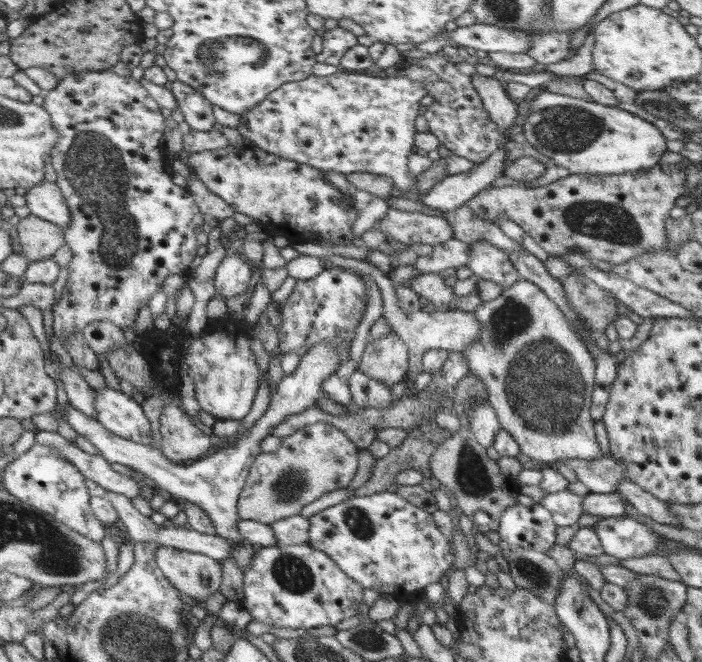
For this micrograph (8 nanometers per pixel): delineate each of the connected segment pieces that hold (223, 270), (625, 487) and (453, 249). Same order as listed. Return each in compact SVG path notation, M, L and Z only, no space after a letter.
M225 256L214 276L214 288L220 298L234 298L247 292L251 277L252 266L244 256Z
M621 480L617 483L617 492L627 499L629 505L640 515L658 524L678 528L679 521L672 517L664 502L646 493L640 486L628 480Z
M452 237L442 244L435 244L432 253L418 257L412 266L418 268L423 274L438 274L450 268L457 270L467 264L468 251L470 251L468 244Z

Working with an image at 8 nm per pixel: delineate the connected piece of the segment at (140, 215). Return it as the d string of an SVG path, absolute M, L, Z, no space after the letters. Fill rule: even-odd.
M110 70L103 72L79 71L62 78L54 89L43 94L43 98L44 103L42 103L41 107L48 112L51 126L57 133L56 145L54 145L54 149L50 153L52 166L57 176L55 183L61 190L62 196L66 200L66 204L68 204L68 210L70 210L70 221L68 221L66 231L63 232L64 242L72 251L72 259L66 267L70 274L68 274L61 298L47 316L49 330L54 336L57 336L63 346L66 346L66 335L70 335L74 331L82 331L90 323L108 320L122 330L134 327L134 321L138 318L138 312L148 306L150 298L162 288L164 279L174 274L184 276L190 274L192 261L196 258L196 250L199 246L196 240L196 229L197 226L202 226L204 220L203 214L194 202L192 193L188 188L179 187L172 181L171 166L167 162L168 152L166 152L163 140L165 119L160 112L161 107L148 94L148 91L142 86L140 81L132 79L131 76L118 76Z

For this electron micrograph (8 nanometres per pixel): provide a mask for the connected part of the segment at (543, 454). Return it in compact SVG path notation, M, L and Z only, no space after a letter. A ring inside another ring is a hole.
M519 278L514 285L503 289L498 298L485 300L472 313L480 322L480 337L462 349L461 354L468 360L470 372L484 382L487 400L501 428L512 435L522 454L549 465L567 458L598 460L603 453L596 441L595 421L590 414L595 362L556 303L537 284Z

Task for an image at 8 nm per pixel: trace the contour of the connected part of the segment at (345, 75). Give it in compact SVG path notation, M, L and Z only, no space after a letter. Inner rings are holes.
M343 69L331 76L312 74L306 79L288 81L267 94L258 105L241 115L241 124L236 130L250 147L258 147L280 158L306 164L330 174L369 172L386 176L394 182L394 188L406 191L414 189L416 183L416 176L408 170L408 157L415 148L415 120L423 109L420 100L427 94L422 82L414 82L404 74L393 71L384 78Z

